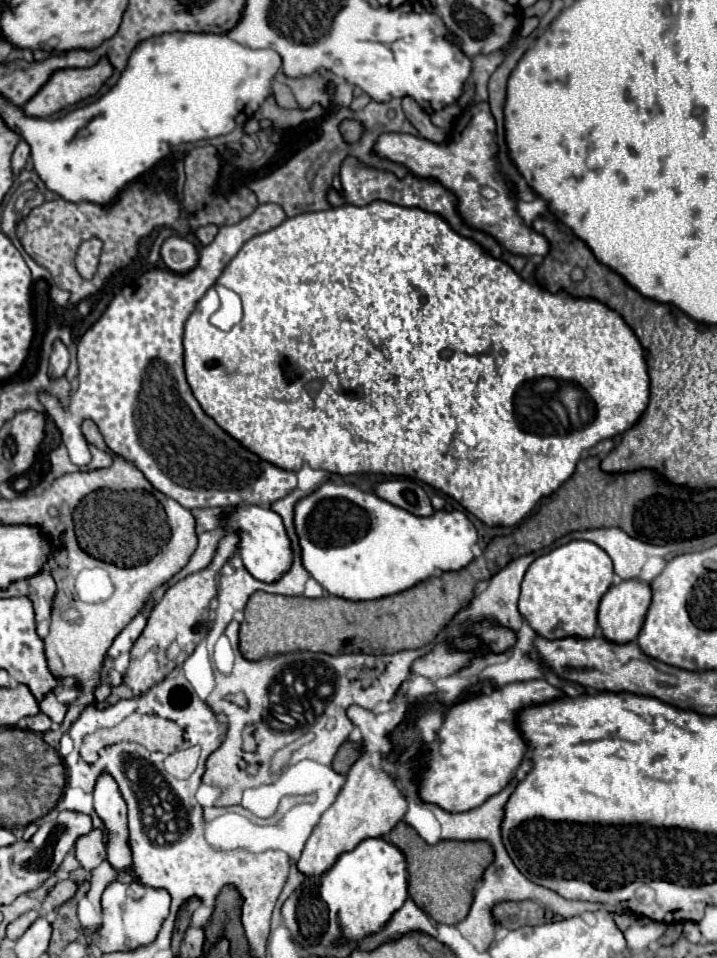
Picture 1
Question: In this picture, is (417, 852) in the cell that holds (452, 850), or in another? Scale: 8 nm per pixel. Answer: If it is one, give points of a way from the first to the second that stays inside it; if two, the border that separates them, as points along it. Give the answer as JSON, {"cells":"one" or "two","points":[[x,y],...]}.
{"cells":"one","points":[[434,856]]}

